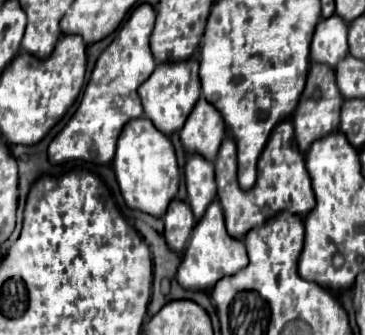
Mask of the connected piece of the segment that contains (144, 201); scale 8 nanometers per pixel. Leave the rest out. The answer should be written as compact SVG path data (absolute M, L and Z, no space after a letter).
M145 117L133 119L125 125L117 141L113 169L125 205L129 209L137 209L153 217L163 217L165 207L169 207L169 203L175 199L179 191L179 167L175 159L175 149L169 137L157 131L155 125Z

